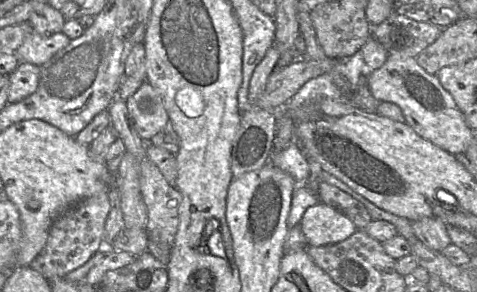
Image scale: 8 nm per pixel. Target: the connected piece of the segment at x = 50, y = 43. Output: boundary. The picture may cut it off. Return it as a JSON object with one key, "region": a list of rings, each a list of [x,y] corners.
{"region":[[[30,23],[25,24],[24,27],[26,34],[23,43],[16,50],[20,62],[40,67],[70,42],[69,37],[62,32],[45,37],[38,34]]]}

